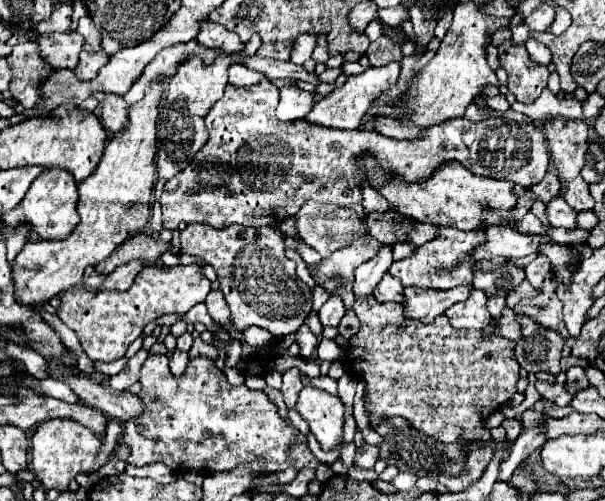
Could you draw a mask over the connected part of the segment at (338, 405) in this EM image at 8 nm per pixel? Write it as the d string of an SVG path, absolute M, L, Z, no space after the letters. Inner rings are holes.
M303 387L297 399L299 415L309 423L323 451L337 449L347 465L353 465L355 445L343 441L343 403L337 395L315 387Z

